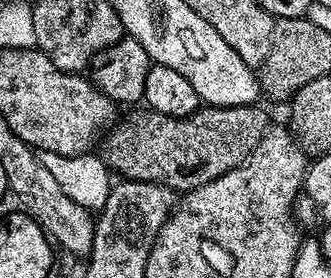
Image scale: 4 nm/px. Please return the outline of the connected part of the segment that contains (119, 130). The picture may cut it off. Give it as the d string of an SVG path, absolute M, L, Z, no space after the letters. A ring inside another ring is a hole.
M258 104L203 105L185 118L153 112L123 117L105 135L100 154L107 167L115 175L122 174L118 176L123 179L155 182L175 192L194 190L224 176L245 162L257 148L272 126L269 116L260 107Z

